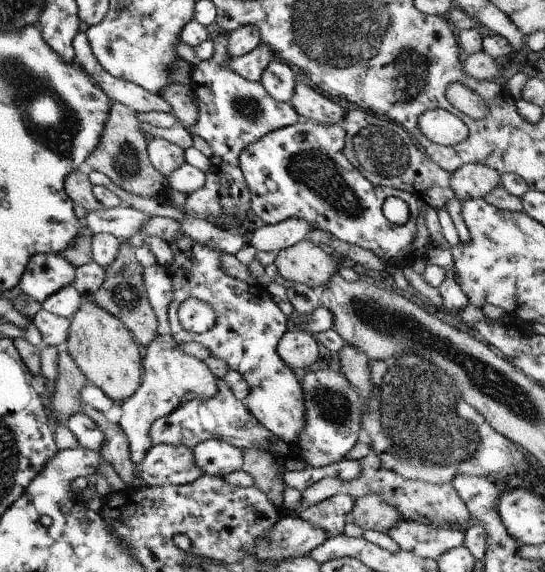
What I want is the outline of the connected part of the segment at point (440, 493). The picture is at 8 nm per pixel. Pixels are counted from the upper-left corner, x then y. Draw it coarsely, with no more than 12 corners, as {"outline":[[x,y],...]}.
{"outline":[[371,453],[352,481],[326,476],[298,515],[332,495],[376,495],[404,520],[460,529],[470,518],[451,483],[408,480]]}

